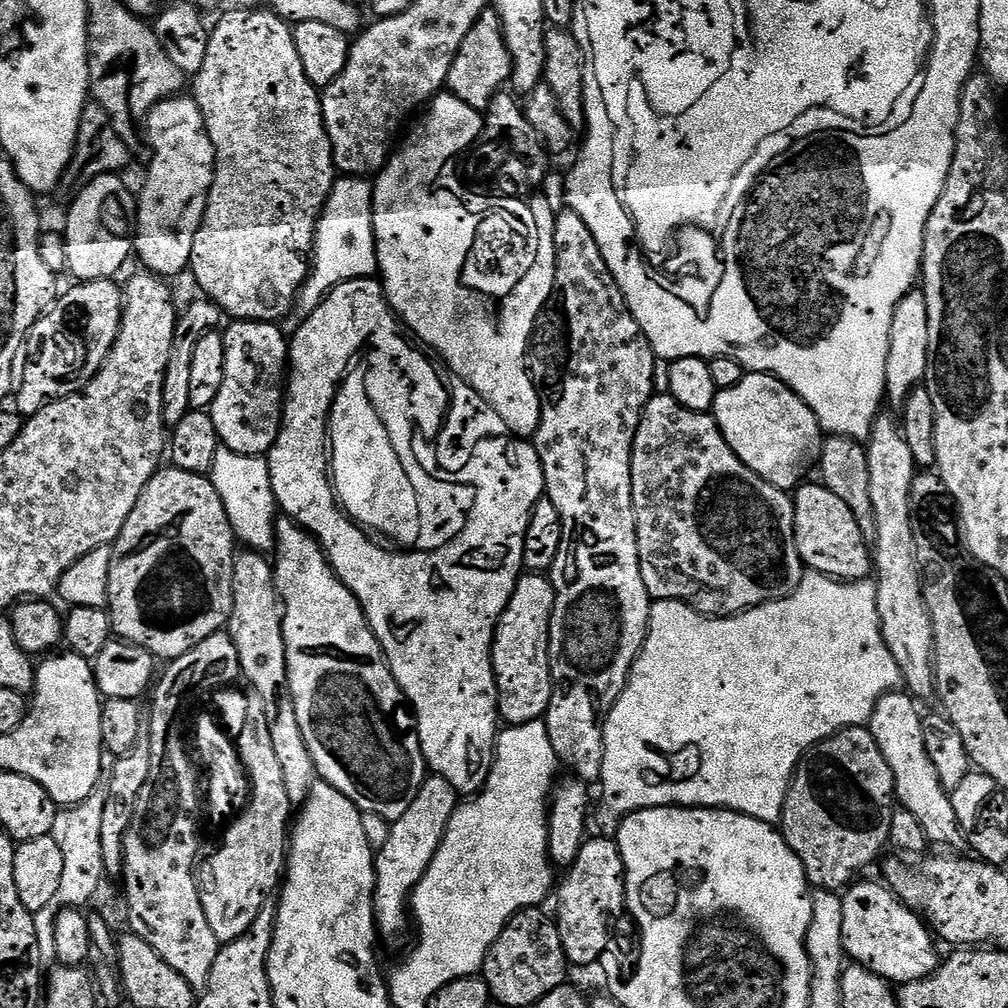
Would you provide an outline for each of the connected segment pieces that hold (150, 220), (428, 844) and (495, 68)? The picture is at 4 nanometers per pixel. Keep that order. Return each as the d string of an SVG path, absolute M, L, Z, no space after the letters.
M181 94L179 96L171 96L168 100L163 100L155 104L148 113L146 121L148 127L148 136L146 132L146 140L152 143L152 161L148 164L148 177L144 180L144 189L138 192L138 203L134 213L134 256L140 259L145 269L161 278L171 278L180 271L186 271L192 263L192 251L194 250L194 234L198 234L198 226L202 226L202 218L206 214L206 206L208 205L208 191L214 182L214 169L216 166L216 148L210 142L210 134L204 125L204 115L200 113L200 108L196 105L195 99L191 95Z
M435 774L425 775L418 790L418 798L410 802L402 818L391 821L390 838L374 856L376 862L376 926L381 937L400 936L410 928L410 897L413 890L422 882L434 854L448 829L452 813L458 807L458 793L446 778Z
M486 10L480 15L478 22L474 22L470 34L466 34L466 39L450 66L447 91L462 102L466 102L466 106L484 114L487 113L494 94L502 91L511 79L512 59L506 46L502 22L495 10Z

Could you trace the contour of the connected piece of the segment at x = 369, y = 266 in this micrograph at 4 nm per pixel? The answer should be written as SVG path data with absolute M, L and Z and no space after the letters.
M340 178L333 184L332 193L324 204L323 212L320 213L320 221L316 223L316 247L312 249L308 278L304 282L304 287L300 289L300 295L297 296L290 315L282 324L285 333L295 333L303 320L324 301L325 296L334 291L342 282L366 280L377 275L372 189L373 185L364 178Z

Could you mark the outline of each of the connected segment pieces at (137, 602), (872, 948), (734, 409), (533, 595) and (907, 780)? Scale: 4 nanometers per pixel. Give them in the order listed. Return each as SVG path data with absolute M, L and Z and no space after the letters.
M161 467L150 478L146 490L138 498L134 510L130 510L130 518L126 518L126 526L122 526L122 534L118 534L116 543L111 545L112 561L110 562L110 586L108 587L108 615L112 617L112 631L119 639L129 640L134 646L142 646L157 661L171 662L182 654L194 650L198 642L210 638L215 632L227 625L232 613L232 583L234 582L234 562L238 555L238 541L232 532L230 518L226 518L226 506L222 506L222 498L218 498L218 490L208 476L190 474L181 468Z
M872 880L866 881L865 884L860 883L853 883L842 896L842 946L845 957L851 963L862 965L875 976L881 976L896 986L931 976L940 967L942 956L936 953L937 941L929 925L911 908L906 907L887 884L875 884Z
M754 372L744 375L742 382L738 382L738 386L719 389L716 393L716 401L712 404L711 415L716 417L716 424L722 430L734 454L738 454L740 461L750 466L754 474L758 474L775 488L795 490L807 477L804 475L811 468L813 471L817 467L820 447L825 441L818 418L810 410L810 406L806 406L806 402L802 402L802 398L798 398L798 394L794 394L794 390L786 387L777 376Z
M524 574L516 581L514 594L496 624L496 638L492 642L492 669L496 675L496 706L505 725L525 724L541 719L547 713L552 697L552 675L548 665L548 635L554 610L554 586L544 574Z
M907 691L887 692L874 706L866 727L874 742L878 742L878 750L882 750L886 766L890 766L890 774L894 774L895 799L899 807L910 810L910 814L918 818L919 825L926 832L926 838L933 845L952 844L961 839L958 818L954 814L952 797L942 786L942 782L938 782L938 774L930 762L930 754L926 754L924 716L916 709L915 703L917 701Z

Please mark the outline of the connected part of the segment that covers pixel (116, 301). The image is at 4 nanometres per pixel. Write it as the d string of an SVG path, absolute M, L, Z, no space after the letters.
M115 279L86 280L73 283L68 293L61 295L56 303L41 316L28 334L26 348L32 353L22 364L18 376L18 391L15 393L15 411L27 418L38 414L47 404L61 400L75 392L81 392L96 377L98 370L106 362L120 329L120 313L122 311L122 288L116 285Z

